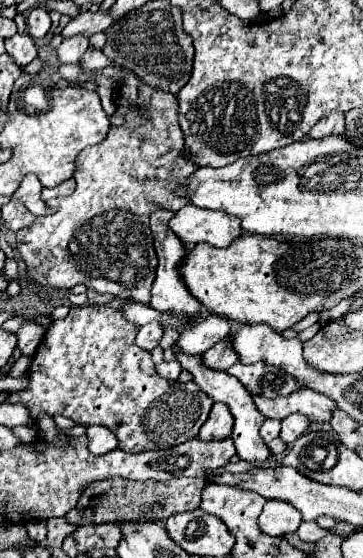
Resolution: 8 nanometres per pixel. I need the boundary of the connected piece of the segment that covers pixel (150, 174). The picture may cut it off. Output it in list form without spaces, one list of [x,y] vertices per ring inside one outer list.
[[[119,67],[121,71],[121,85],[119,85],[119,91],[117,91],[117,103],[115,103],[115,113],[113,117],[123,117],[125,123],[115,127],[111,125],[109,129],[109,135],[105,141],[101,141],[99,145],[93,145],[93,147],[87,147],[79,157],[77,157],[77,175],[75,175],[75,181],[77,181],[77,189],[73,195],[69,197],[61,197],[61,199],[51,199],[47,203],[47,207],[55,209],[55,213],[49,213],[49,215],[43,215],[43,217],[37,217],[33,227],[25,229],[25,231],[17,231],[17,251],[27,267],[27,281],[33,283],[33,285],[39,285],[39,287],[53,287],[53,289],[71,289],[73,285],[77,283],[83,283],[87,289],[93,289],[97,293],[111,293],[119,299],[137,299],[139,303],[149,303],[151,299],[151,285],[155,281],[155,271],[157,271],[157,255],[155,255],[155,247],[153,247],[153,235],[151,235],[151,229],[149,229],[149,215],[153,211],[159,211],[159,209],[181,209],[185,205],[189,205],[187,199],[179,199],[175,193],[173,193],[173,187],[177,185],[183,185],[187,181],[187,177],[195,171],[195,163],[191,163],[189,159],[189,153],[185,153],[185,139],[183,139],[183,131],[179,127],[179,101],[173,93],[169,91],[163,91],[159,87],[151,87],[147,85],[139,75],[135,75],[133,71],[129,69],[123,69]]]

